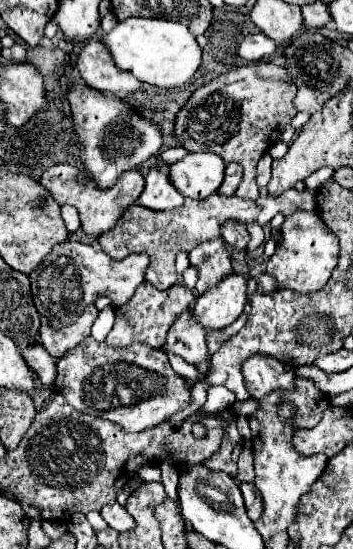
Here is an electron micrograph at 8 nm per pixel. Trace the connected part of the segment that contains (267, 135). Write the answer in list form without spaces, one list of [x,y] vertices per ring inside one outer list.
[[[250,63],[244,67],[236,67],[212,79],[188,99],[188,103],[182,107],[182,111],[176,117],[176,137],[180,145],[190,151],[212,151],[218,153],[226,163],[238,161],[244,167],[244,179],[236,189],[236,195],[242,199],[258,199],[260,191],[256,185],[256,163],[268,151],[274,137],[280,131],[284,131],[292,121],[292,117],[298,113],[298,109],[294,109],[294,93],[296,89],[290,71],[282,65]]]

